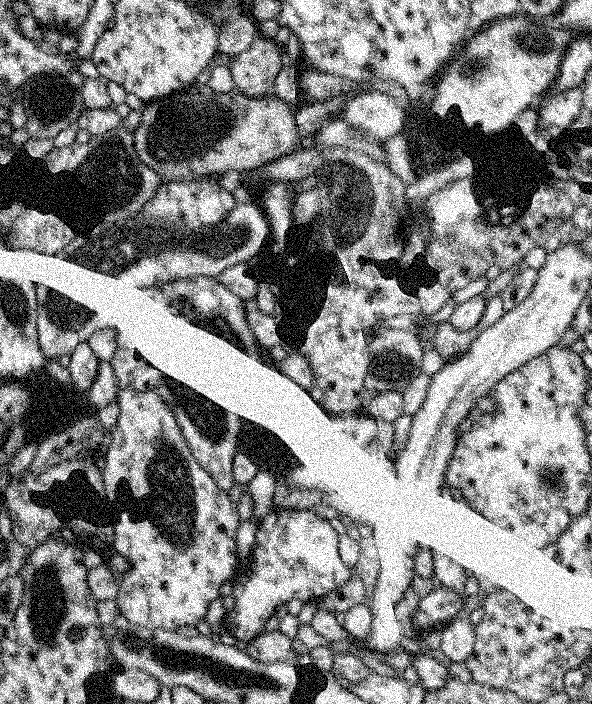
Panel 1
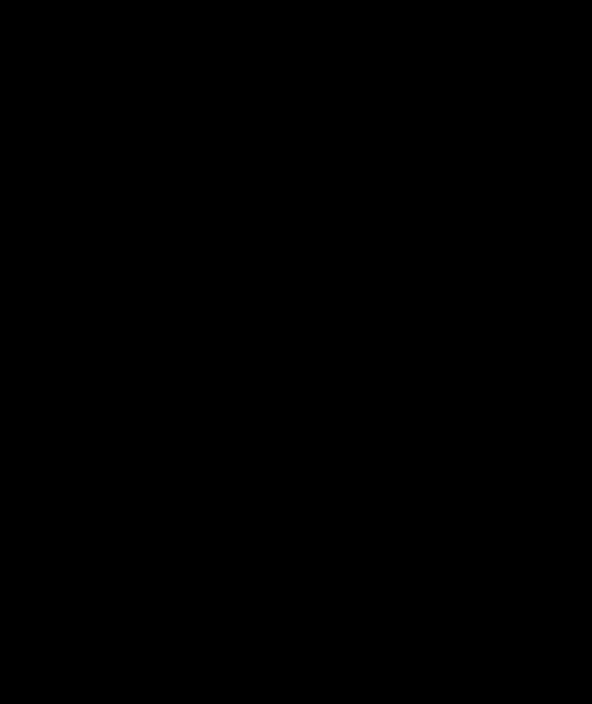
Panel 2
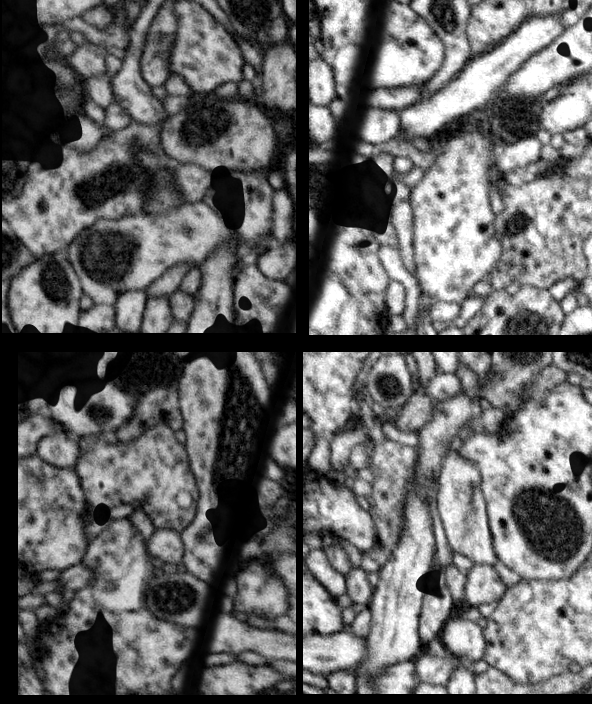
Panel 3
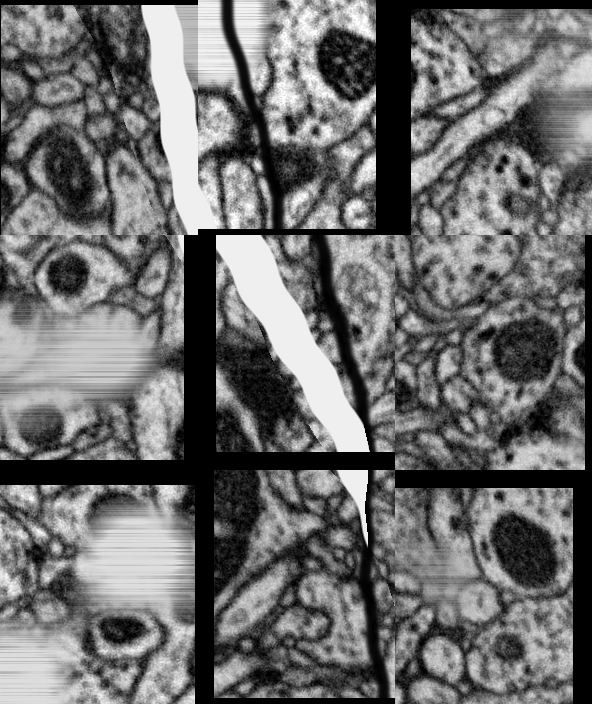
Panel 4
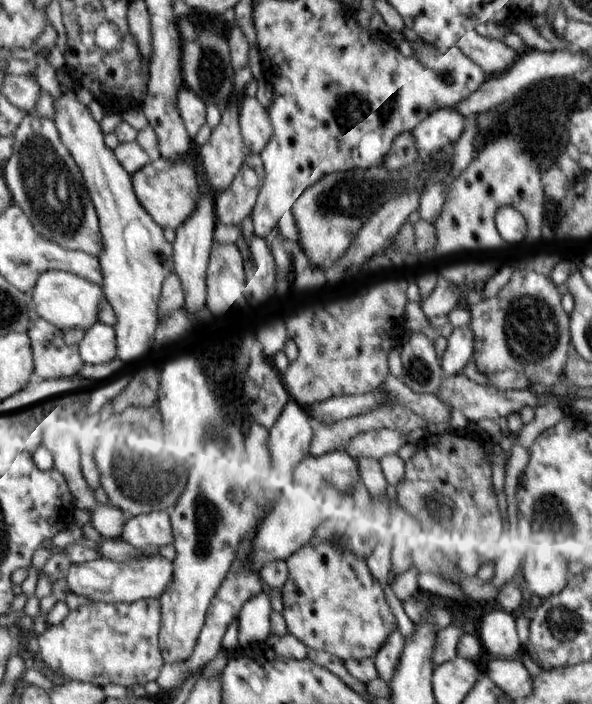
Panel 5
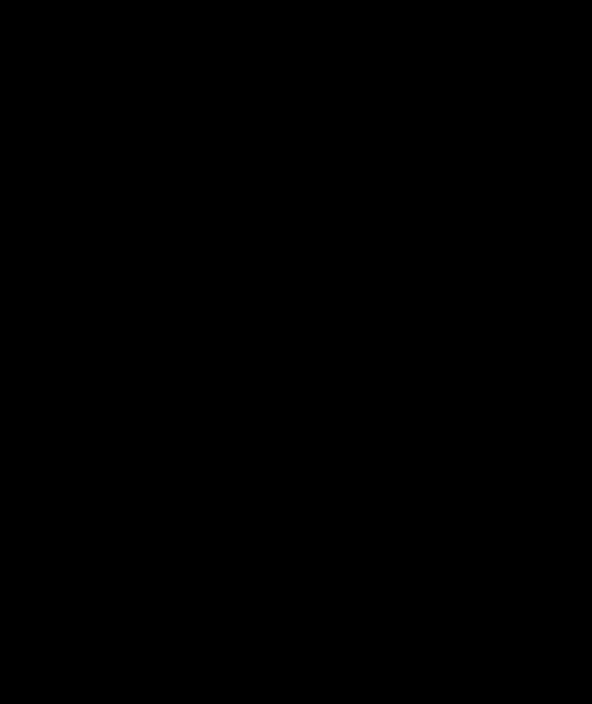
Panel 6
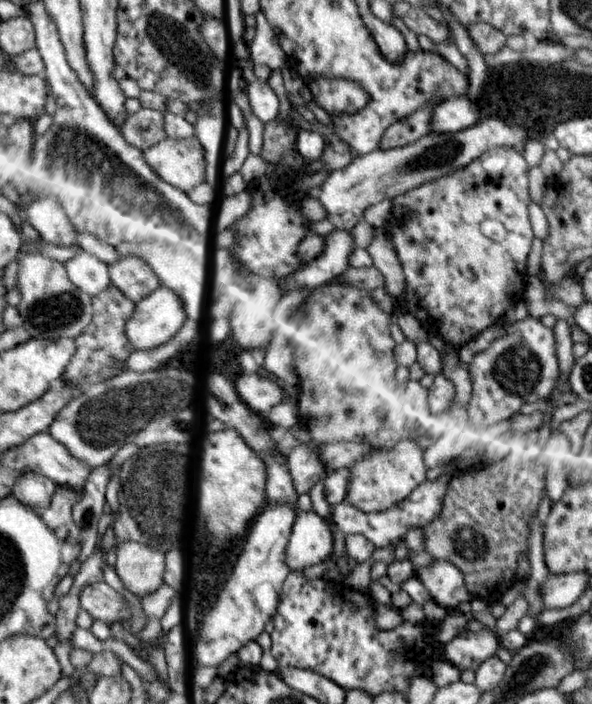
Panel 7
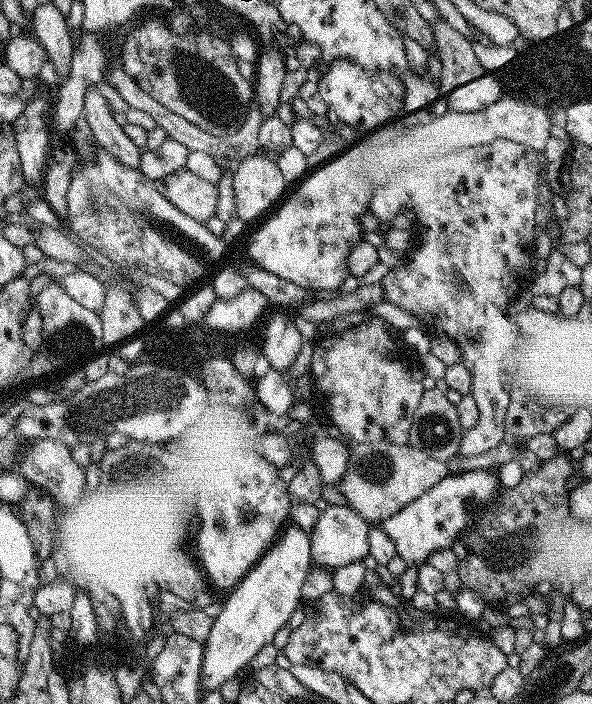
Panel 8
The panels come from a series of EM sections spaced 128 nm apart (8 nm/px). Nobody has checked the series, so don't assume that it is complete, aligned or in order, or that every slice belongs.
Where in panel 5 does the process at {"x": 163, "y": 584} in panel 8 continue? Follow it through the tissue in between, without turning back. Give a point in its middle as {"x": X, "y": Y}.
{"x": 155, "y": 529}

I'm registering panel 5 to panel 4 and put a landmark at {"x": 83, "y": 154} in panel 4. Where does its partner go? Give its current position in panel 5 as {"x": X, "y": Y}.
{"x": 56, "y": 162}

